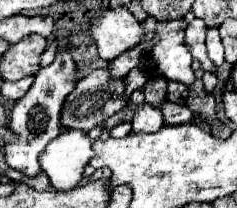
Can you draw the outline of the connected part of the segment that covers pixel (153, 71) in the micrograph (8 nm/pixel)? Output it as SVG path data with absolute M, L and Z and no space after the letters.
M185 18L157 22L153 48L145 60L149 76L163 76L185 86L191 86L195 82L191 68L191 48L185 44L185 28Z

